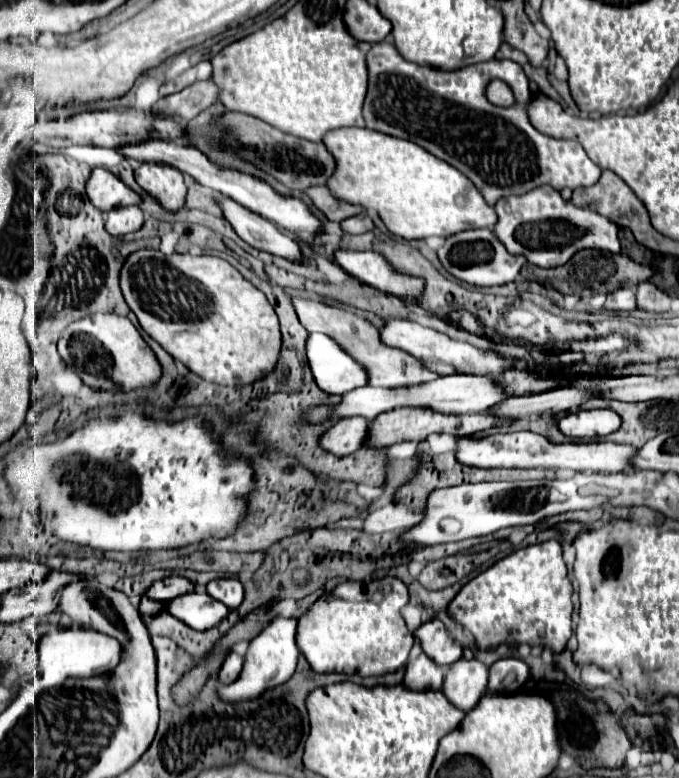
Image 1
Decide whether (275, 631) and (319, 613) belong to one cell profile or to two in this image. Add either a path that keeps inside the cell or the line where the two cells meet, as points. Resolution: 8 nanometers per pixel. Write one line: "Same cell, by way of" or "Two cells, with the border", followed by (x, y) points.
Two cells, with the border (298, 619), (296, 642), (297, 647), (299, 647), (300, 649), (301, 655)

